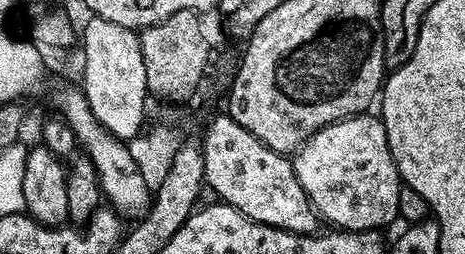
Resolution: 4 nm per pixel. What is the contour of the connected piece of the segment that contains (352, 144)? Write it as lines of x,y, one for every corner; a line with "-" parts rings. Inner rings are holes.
372,113
355,114
352,118
344,118
324,126
302,144
300,150
292,155
293,171
307,194
313,209
322,219
330,223
330,227
338,230
375,230
381,226
389,226
398,221
399,192
402,188
401,173
397,170
395,160
391,156
391,148
387,144
387,132
380,117

